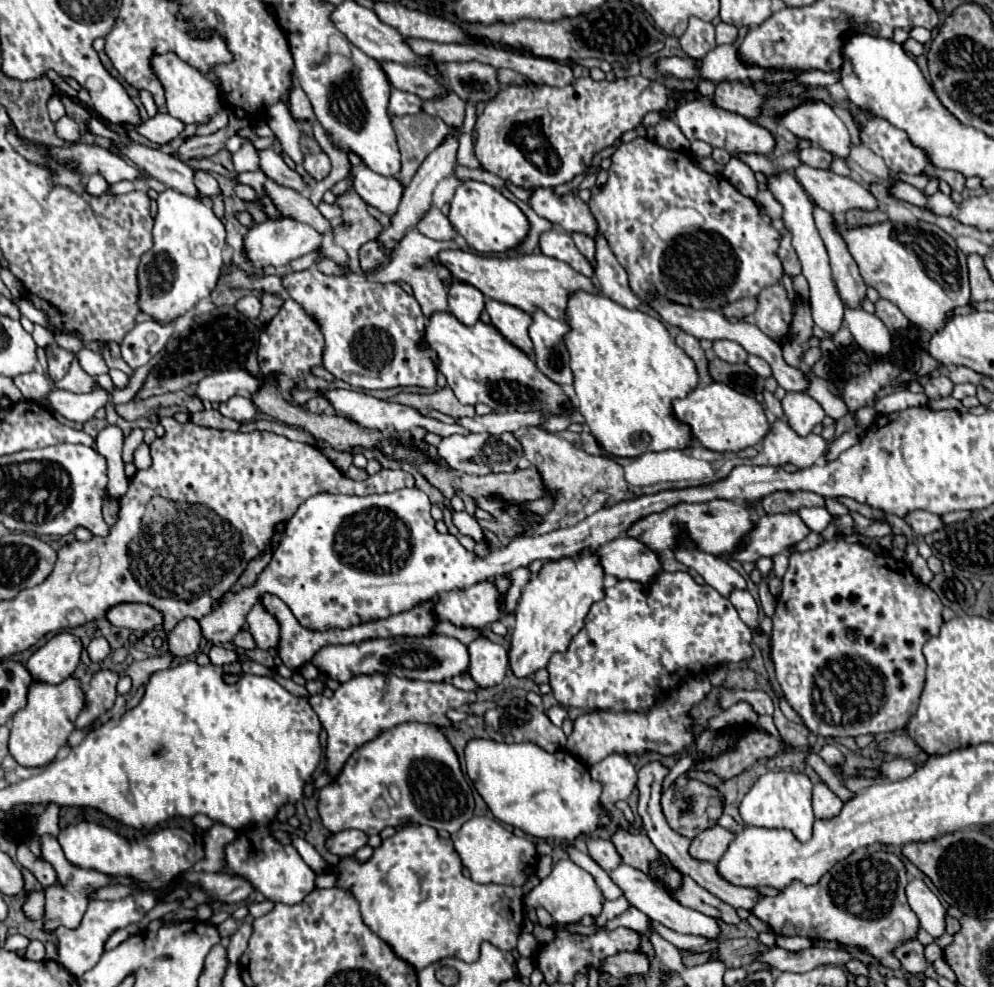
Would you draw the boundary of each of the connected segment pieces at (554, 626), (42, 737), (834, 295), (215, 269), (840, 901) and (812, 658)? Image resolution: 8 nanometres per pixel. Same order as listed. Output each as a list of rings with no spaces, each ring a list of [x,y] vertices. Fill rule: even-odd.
[[[582,550],[580,560],[576,558],[562,558],[562,560],[550,560],[544,562],[542,570],[524,586],[522,598],[514,612],[514,628],[510,636],[510,650],[508,650],[508,666],[516,678],[530,678],[540,668],[548,666],[548,660],[556,652],[564,652],[570,644],[570,640],[584,628],[584,618],[590,610],[590,606],[604,598],[602,590],[602,566],[592,550]]]
[[[66,678],[52,686],[46,682],[32,682],[28,688],[28,704],[18,710],[10,722],[10,754],[20,766],[42,766],[50,762],[66,744],[68,734],[74,730],[76,716],[84,708],[84,692],[78,678]]]
[[[780,172],[778,176],[770,176],[768,178],[768,188],[772,190],[772,194],[776,196],[776,200],[784,206],[784,224],[792,234],[792,246],[798,252],[798,258],[802,262],[802,274],[810,284],[810,308],[812,308],[812,318],[814,324],[818,324],[826,334],[836,334],[844,322],[844,306],[842,300],[834,288],[832,282],[832,270],[828,264],[828,252],[824,248],[824,242],[816,230],[814,224],[814,216],[812,216],[812,202],[806,196],[804,188],[796,182],[794,176],[790,176],[788,172]]]
[[[166,188],[158,196],[158,214],[154,218],[154,246],[144,252],[138,266],[138,286],[140,286],[140,312],[150,316],[150,320],[160,324],[170,324],[194,310],[200,300],[204,300],[218,282],[224,264],[224,224],[212,212],[210,206],[196,198],[188,198],[176,190]],[[162,262],[170,262],[170,272],[162,274],[158,268]]]
[[[860,848],[846,860],[838,862],[818,884],[806,886],[792,882],[778,896],[764,896],[752,910],[756,918],[766,922],[778,936],[806,936],[810,940],[834,940],[846,946],[858,946],[864,954],[870,954],[878,964],[892,970],[900,970],[900,960],[892,950],[900,942],[916,938],[920,920],[912,912],[906,900],[908,874],[902,860],[890,852],[868,852]],[[894,922],[904,926],[902,938],[884,938],[884,930]]]
[[[840,540],[790,554],[772,622],[772,660],[788,704],[800,714],[810,732],[856,738],[860,734],[890,734],[906,728],[916,714],[926,680],[922,646],[940,632],[944,620],[940,598],[912,574],[908,564],[888,552],[874,552],[864,544]]]

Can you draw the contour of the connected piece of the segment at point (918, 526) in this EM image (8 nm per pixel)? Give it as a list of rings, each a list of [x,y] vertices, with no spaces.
[[[918,510],[918,512],[908,514],[908,516],[906,516],[906,522],[912,526],[912,530],[914,530],[918,536],[932,534],[932,532],[944,528],[944,522],[942,522],[942,518],[940,518],[938,514],[924,512],[924,510]]]

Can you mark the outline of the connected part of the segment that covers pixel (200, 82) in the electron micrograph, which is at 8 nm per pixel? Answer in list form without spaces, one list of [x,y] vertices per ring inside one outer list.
[[[152,54],[152,72],[164,86],[164,96],[166,96],[166,108],[168,112],[182,120],[184,124],[206,124],[220,108],[220,92],[218,88],[208,82],[196,68],[188,66],[184,60],[180,60],[176,54]]]

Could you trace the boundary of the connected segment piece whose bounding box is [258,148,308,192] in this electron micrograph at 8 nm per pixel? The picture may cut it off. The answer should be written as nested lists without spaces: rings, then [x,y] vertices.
[[[266,148],[266,150],[258,150],[258,156],[260,156],[260,170],[270,178],[274,180],[276,184],[280,186],[286,186],[286,188],[294,188],[298,192],[302,192],[304,188],[308,188],[300,174],[290,170],[286,166],[286,162],[272,150],[272,148]]]

